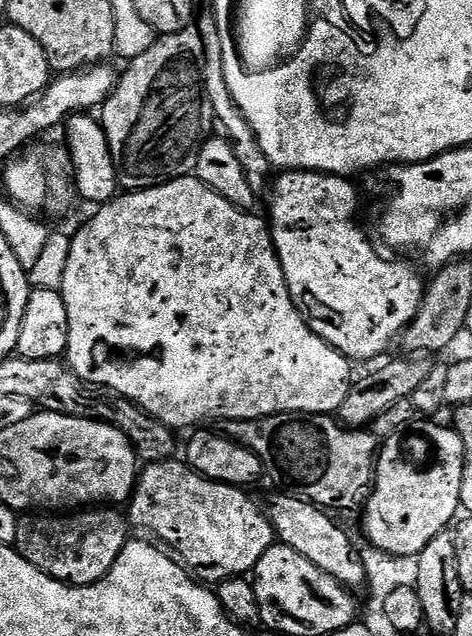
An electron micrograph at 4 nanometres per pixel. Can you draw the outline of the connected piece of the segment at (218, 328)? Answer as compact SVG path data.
M195 175L182 177L176 181L170 181L164 185L158 185L152 189L137 189L134 191L124 192L117 195L113 200L108 201L106 205L98 206L94 210L95 213L76 233L71 237L71 246L69 247L69 264L65 266L65 279L63 280L63 288L61 290L65 299L65 311L69 315L69 343L65 354L65 364L78 375L80 381L88 381L94 385L100 385L102 389L110 389L112 394L121 396L127 401L131 401L134 405L140 405L150 417L156 417L162 425L168 425L172 431L180 431L179 429L190 430L192 427L198 426L200 423L207 423L210 417L219 417L220 422L225 421L256 421L259 417L272 417L275 413L325 413L334 414L341 407L346 399L347 393L353 384L353 376L351 377L352 362L343 354L330 345L327 341L322 341L317 334L311 330L311 326L299 313L299 308L293 303L293 299L289 295L289 287L285 283L285 275L283 268L279 262L279 256L275 250L275 244L271 238L271 226L266 220L263 221L259 217L254 217L254 212L246 209L239 209L233 203L225 200L217 191L211 189L206 183L199 181Z

